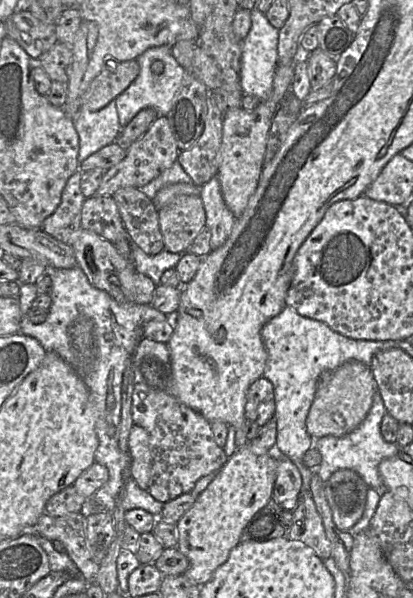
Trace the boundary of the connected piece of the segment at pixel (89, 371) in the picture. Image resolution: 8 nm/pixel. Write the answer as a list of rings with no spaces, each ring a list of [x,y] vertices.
[[[78,266],[71,269],[48,269],[47,274],[52,279],[50,292],[51,306],[46,320],[41,324],[34,324],[23,317],[19,333],[37,339],[47,352],[59,355],[85,383],[89,390],[95,407],[95,431],[99,440],[99,446],[95,452],[95,462],[105,466],[109,472],[107,482],[94,495],[84,503],[85,515],[101,511],[113,511],[116,504],[116,496],[123,486],[122,471],[131,465],[130,453],[123,453],[119,448],[119,436],[121,429],[122,411],[122,382],[125,369],[129,360],[133,360],[133,354],[137,345],[144,337],[144,326],[152,320],[166,321],[169,316],[155,309],[151,304],[128,304],[118,302],[107,292],[99,290],[90,284],[87,276]]]

